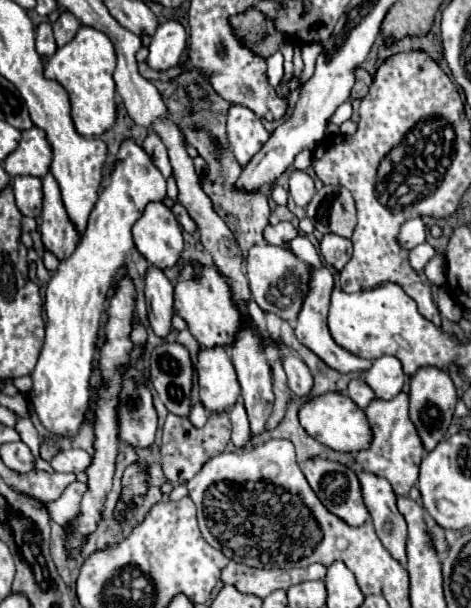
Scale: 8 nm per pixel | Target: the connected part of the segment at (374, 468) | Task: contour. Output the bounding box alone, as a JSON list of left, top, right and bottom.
[356,392,424,496]

